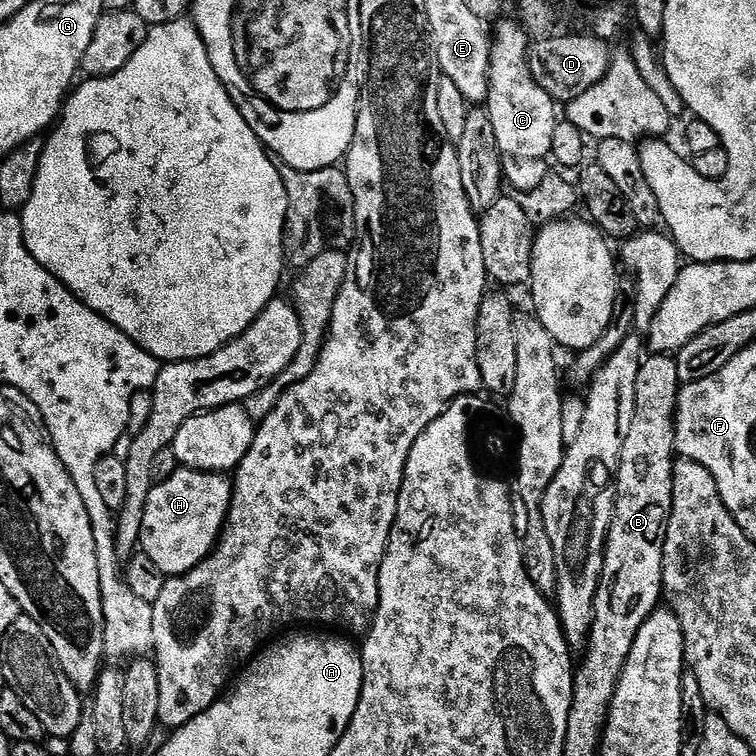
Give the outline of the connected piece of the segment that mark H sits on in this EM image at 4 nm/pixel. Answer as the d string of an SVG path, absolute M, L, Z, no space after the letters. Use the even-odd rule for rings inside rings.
M192 468L176 469L176 473L160 483L153 483L150 498L146 498L146 514L142 514L139 547L164 572L165 577L181 576L206 559L224 531L232 501L232 480L218 472L195 472Z

